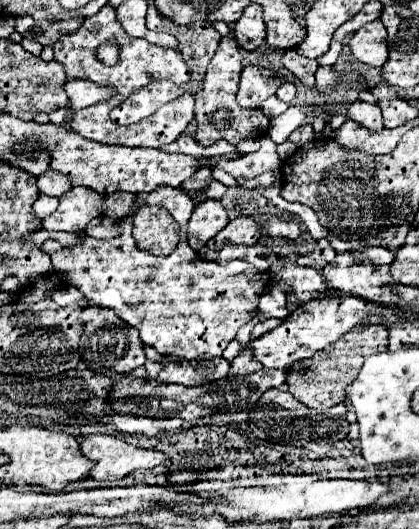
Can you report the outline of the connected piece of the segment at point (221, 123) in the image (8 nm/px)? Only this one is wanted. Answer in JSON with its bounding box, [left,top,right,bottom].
[195,30,269,146]

